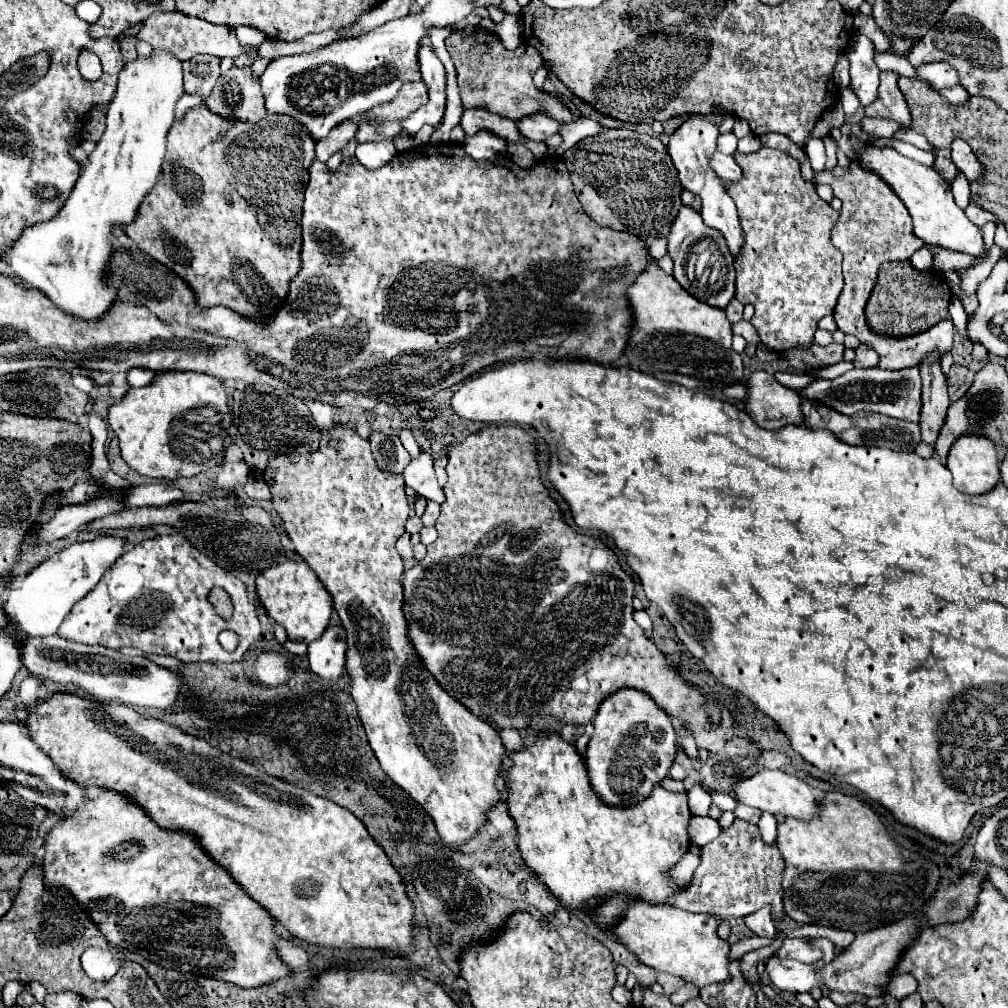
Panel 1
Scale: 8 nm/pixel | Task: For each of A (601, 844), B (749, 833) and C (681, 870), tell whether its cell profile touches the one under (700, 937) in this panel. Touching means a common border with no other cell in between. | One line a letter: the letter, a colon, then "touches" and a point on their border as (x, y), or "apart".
A: touches (629, 906)
B: touches (689, 910)
C: apart

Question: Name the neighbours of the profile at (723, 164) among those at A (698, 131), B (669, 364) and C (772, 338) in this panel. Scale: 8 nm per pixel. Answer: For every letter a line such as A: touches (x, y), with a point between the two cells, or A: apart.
A: touches (714, 170)
B: apart
C: touches (740, 168)

